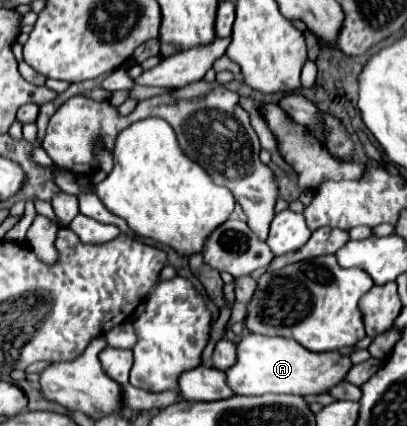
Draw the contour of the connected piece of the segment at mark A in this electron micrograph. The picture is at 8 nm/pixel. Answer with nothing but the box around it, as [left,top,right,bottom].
[212,334,352,396]

